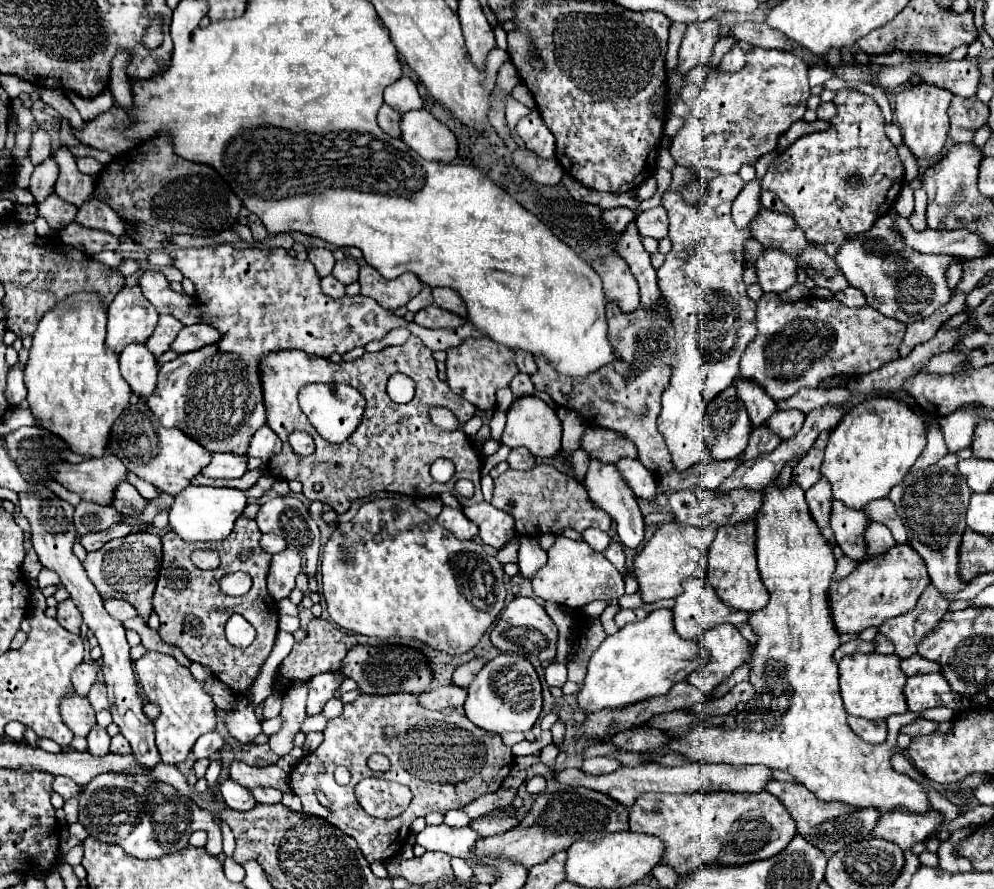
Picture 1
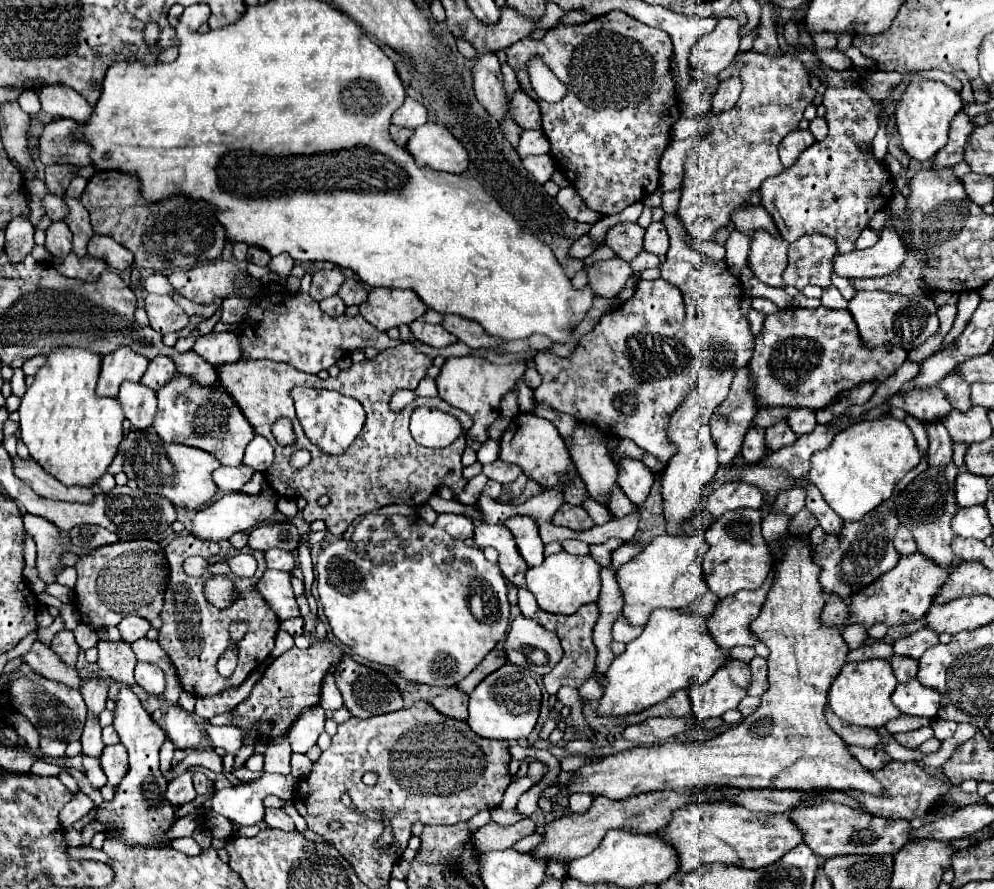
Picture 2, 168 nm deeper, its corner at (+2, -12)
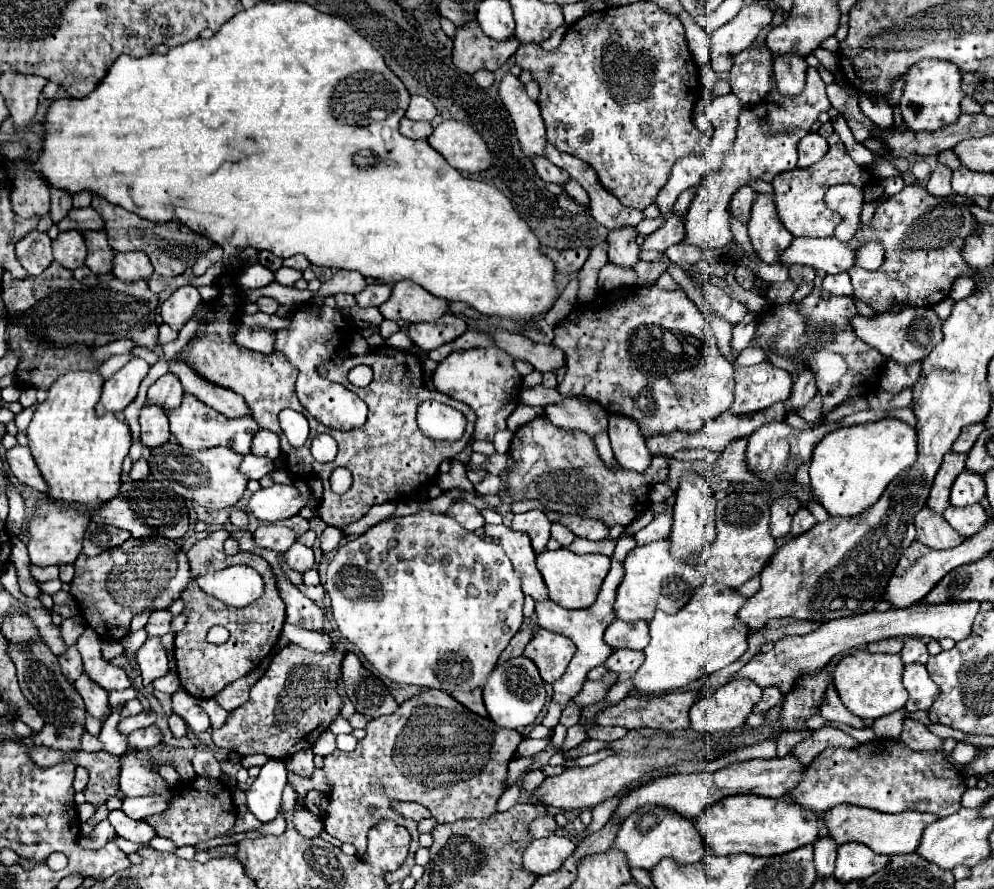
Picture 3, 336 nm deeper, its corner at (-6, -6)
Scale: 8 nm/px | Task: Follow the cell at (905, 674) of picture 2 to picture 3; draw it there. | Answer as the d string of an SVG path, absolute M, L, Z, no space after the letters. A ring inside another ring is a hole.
M906 638L900 656L902 656L904 664L912 664L912 662L926 664L926 660L928 660L930 654L926 650L926 642L924 640L920 640L920 638Z

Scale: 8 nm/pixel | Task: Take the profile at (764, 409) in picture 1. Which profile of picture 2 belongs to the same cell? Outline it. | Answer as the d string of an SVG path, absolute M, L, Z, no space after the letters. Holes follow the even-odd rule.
M750 428L744 438L744 448L740 450L744 460L750 464L760 464L764 456L768 456L768 446L764 440L764 430L762 428Z

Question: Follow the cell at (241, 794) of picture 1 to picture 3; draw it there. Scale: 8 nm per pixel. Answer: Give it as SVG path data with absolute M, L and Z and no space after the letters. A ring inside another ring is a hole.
M270 758L252 786L244 792L248 810L262 822L270 822L276 818L280 810L282 790L286 786L286 764L282 760Z

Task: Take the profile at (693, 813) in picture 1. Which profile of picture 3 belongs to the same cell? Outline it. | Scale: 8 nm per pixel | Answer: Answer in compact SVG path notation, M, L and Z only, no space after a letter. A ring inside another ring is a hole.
M753 794L726 796L696 816L694 826L700 830L708 844L708 852L714 856L738 852L750 856L778 856L802 844L812 844L818 838L818 818L812 810L804 810L786 800Z

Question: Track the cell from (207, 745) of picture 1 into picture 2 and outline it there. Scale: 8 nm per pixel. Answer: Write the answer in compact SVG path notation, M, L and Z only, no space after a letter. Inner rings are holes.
M186 770L182 776L178 776L174 782L168 784L168 790L166 790L166 800L170 804L176 804L176 806L182 806L186 802L192 802L198 794L192 786L192 774L194 770Z

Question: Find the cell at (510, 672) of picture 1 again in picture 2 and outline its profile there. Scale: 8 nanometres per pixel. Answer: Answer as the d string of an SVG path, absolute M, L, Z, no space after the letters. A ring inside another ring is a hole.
M504 664L490 676L486 676L470 694L470 728L482 738L496 738L496 740L518 740L526 738L540 712L540 688L532 676L520 670L514 664Z

